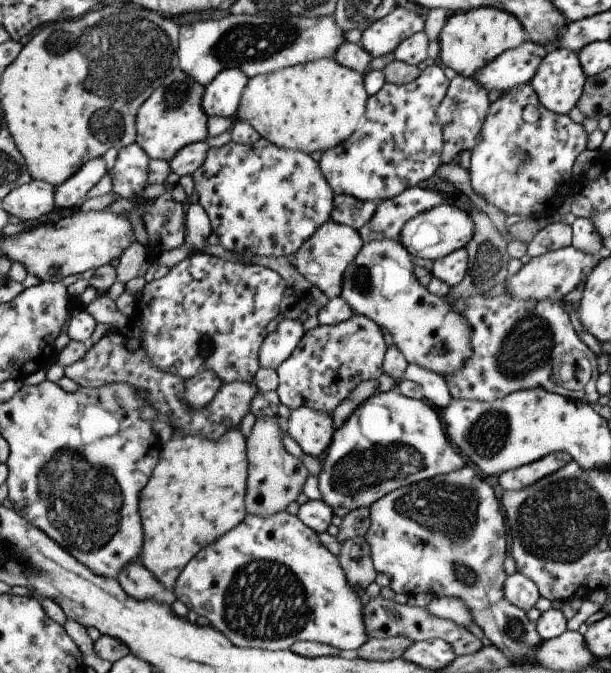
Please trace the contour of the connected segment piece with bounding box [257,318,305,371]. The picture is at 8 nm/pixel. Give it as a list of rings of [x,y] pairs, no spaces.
[[[283,319],[275,330],[266,333],[257,351],[257,362],[261,369],[276,370],[291,352],[305,331],[299,321]]]

